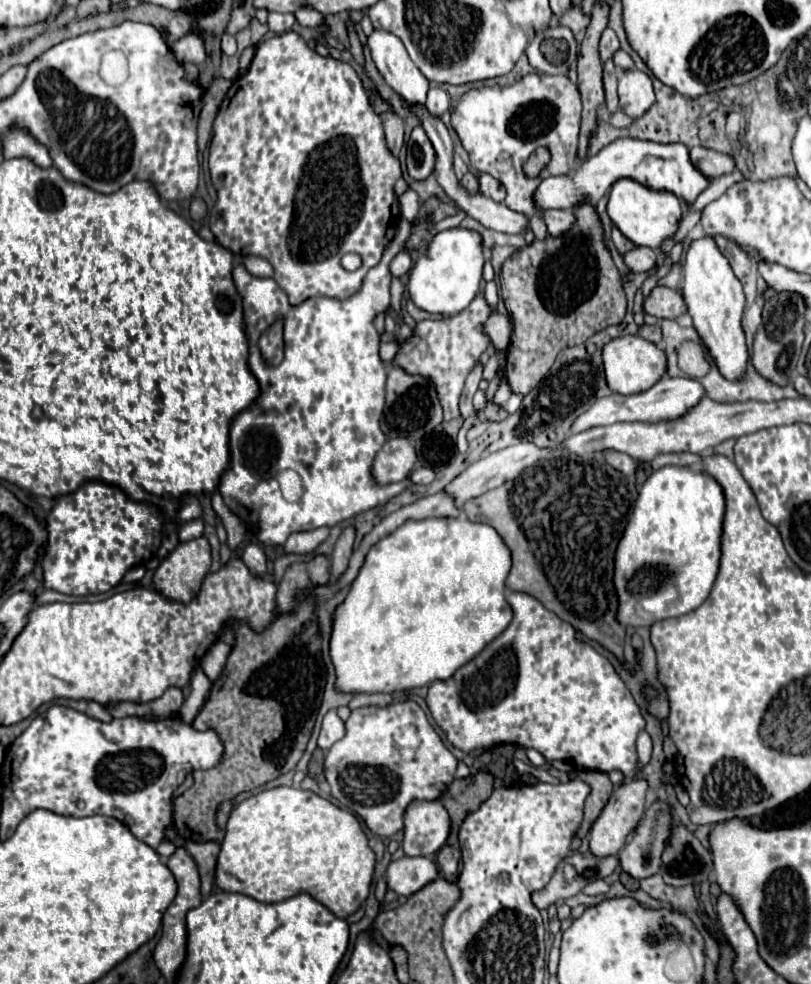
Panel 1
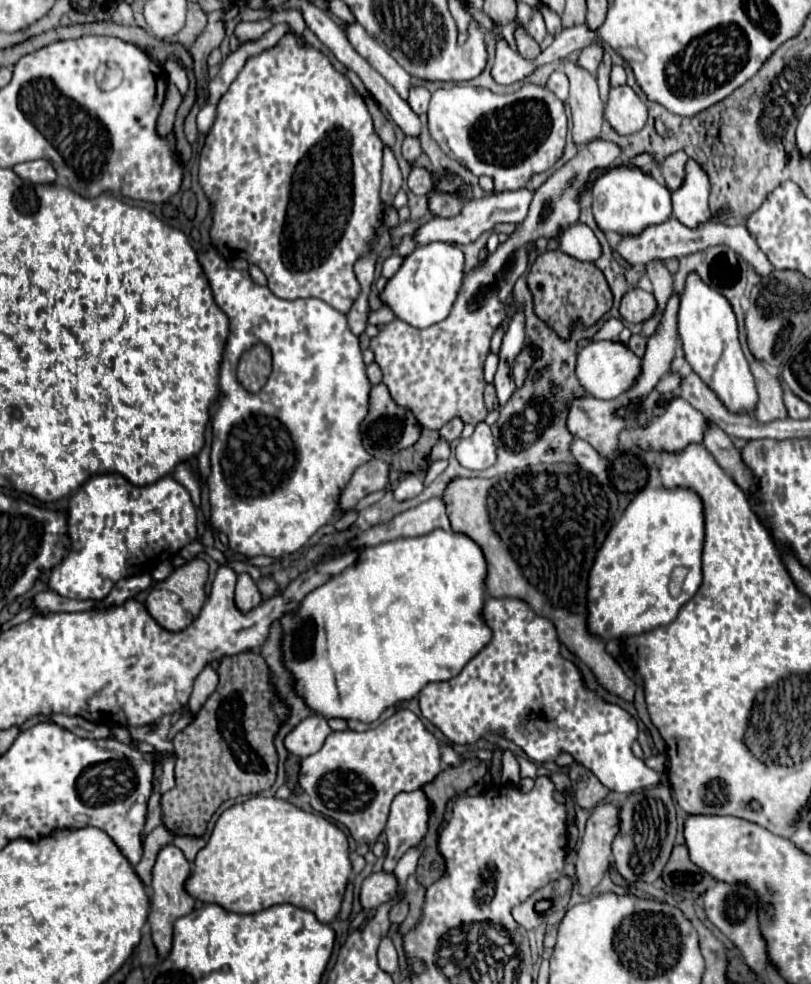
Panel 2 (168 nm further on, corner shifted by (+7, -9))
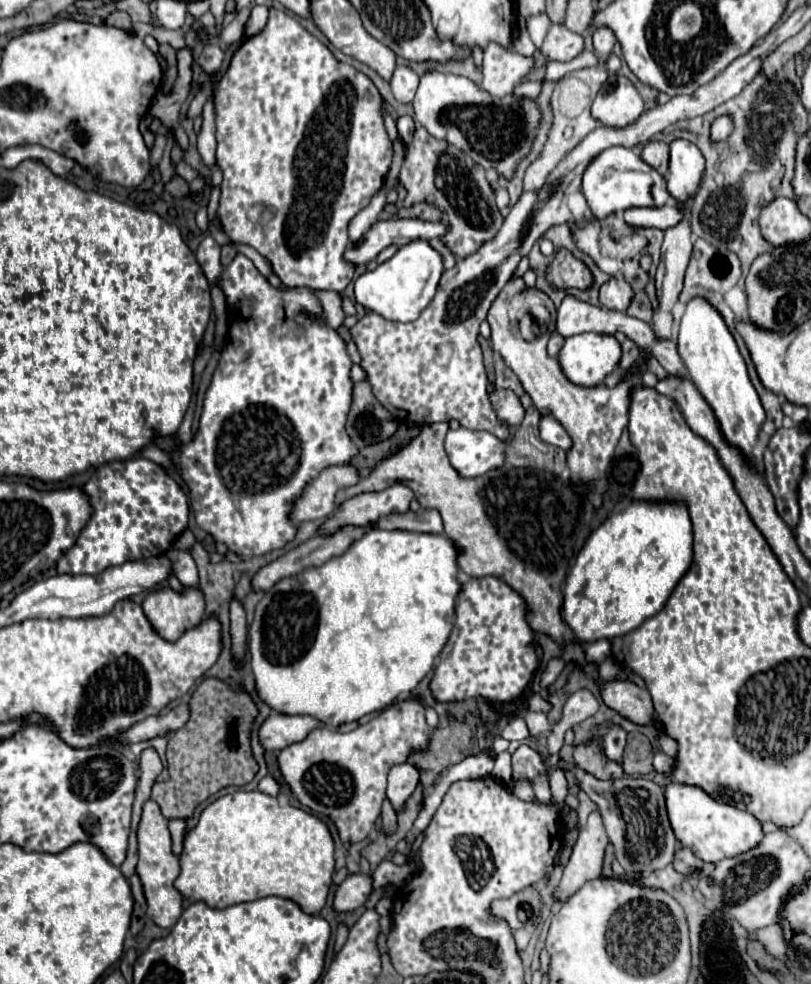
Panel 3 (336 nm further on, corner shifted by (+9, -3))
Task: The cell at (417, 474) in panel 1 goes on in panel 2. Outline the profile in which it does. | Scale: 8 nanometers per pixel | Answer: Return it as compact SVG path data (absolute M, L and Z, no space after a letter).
M407 476L399 482L393 496L395 496L397 502L403 502L403 500L409 500L409 498L415 498L421 490L423 490L423 482L417 476Z

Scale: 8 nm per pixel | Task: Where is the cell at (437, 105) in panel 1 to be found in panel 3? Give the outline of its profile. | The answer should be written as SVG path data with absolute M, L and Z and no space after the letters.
M397 66L393 80L391 80L391 90L399 102L411 102L415 98L419 86L419 76L409 68L409 66Z

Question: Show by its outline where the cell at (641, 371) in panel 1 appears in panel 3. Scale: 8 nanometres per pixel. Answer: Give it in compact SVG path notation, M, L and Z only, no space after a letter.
M585 332L577 336L569 336L559 350L559 362L565 372L565 376L579 386L599 386L603 380L619 366L621 360L621 344L615 340L615 336L607 334L595 334L595 332Z

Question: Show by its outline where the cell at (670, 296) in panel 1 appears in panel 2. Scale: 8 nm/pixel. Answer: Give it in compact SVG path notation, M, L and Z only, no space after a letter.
M642 277L633 290L625 292L625 296L619 302L619 314L623 320L643 322L653 316L657 304L655 304L651 288L647 285L652 285L650 280Z

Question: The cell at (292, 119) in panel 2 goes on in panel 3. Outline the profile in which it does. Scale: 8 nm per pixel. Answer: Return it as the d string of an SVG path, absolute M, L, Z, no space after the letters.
M269 10L269 22L265 30L257 36L251 36L241 48L235 52L227 74L219 80L215 90L215 126L217 126L217 166L223 172L221 182L221 198L217 208L217 218L221 222L223 232L235 244L253 246L263 258L267 258L273 266L273 272L279 276L285 288L307 286L311 290L333 290L343 292L351 280L355 278L355 264L347 262L343 252L347 250L347 226L357 212L361 212L373 194L383 186L389 164L391 164L391 140L383 126L383 112L381 112L381 96L373 82L357 72L353 66L339 62L327 46L323 46L315 36L311 36L295 18L287 16L281 10Z

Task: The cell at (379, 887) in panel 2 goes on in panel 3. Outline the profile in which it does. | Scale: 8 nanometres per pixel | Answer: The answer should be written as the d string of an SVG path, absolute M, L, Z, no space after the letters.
M349 874L343 884L337 888L335 894L335 910L339 912L351 912L359 906L363 906L373 892L371 874Z

